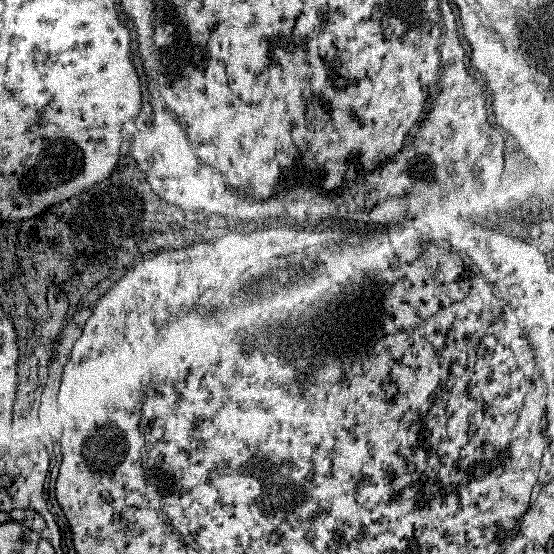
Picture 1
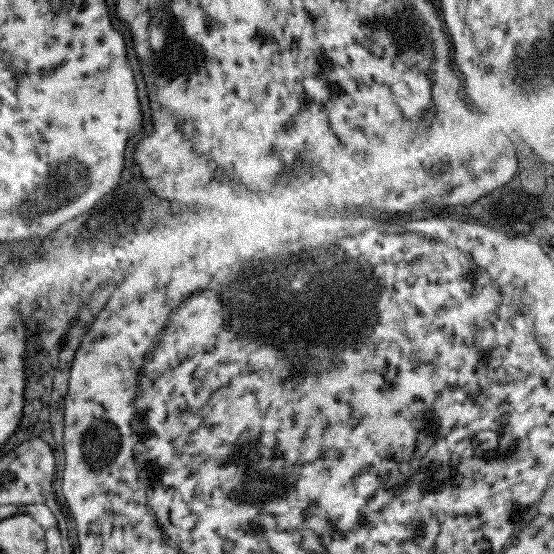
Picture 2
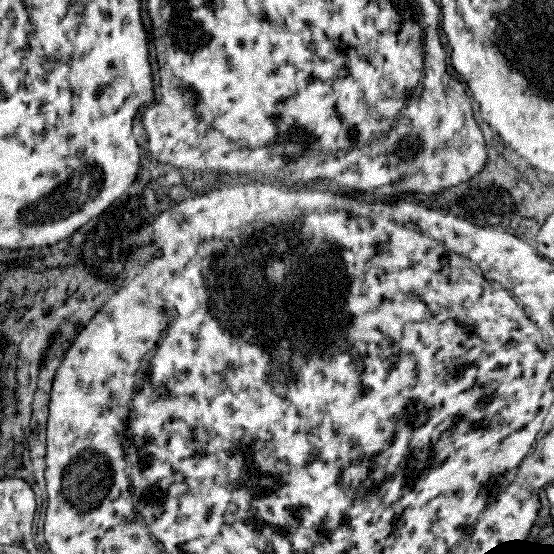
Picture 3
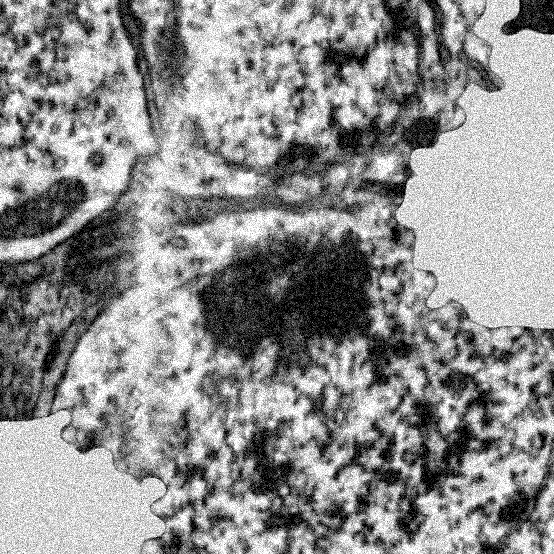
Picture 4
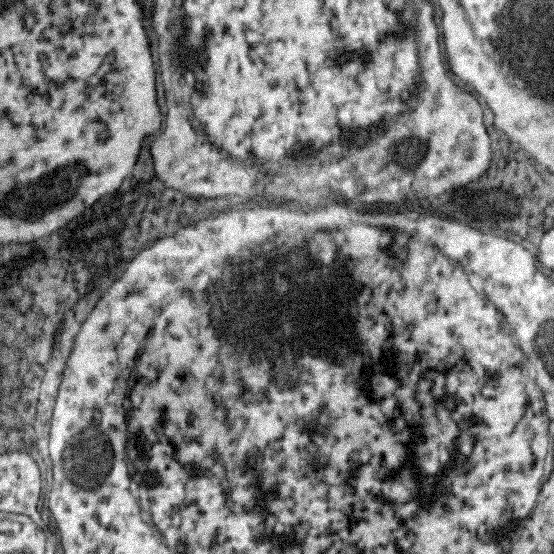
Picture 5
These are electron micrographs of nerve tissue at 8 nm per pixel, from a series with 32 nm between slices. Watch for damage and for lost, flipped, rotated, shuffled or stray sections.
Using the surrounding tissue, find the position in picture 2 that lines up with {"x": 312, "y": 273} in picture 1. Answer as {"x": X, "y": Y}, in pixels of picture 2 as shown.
{"x": 331, "y": 256}

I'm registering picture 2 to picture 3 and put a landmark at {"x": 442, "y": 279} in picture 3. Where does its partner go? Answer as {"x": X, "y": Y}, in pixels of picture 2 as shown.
{"x": 462, "y": 293}

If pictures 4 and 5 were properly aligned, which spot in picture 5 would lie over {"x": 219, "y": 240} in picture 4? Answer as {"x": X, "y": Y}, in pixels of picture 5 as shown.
{"x": 223, "y": 240}

